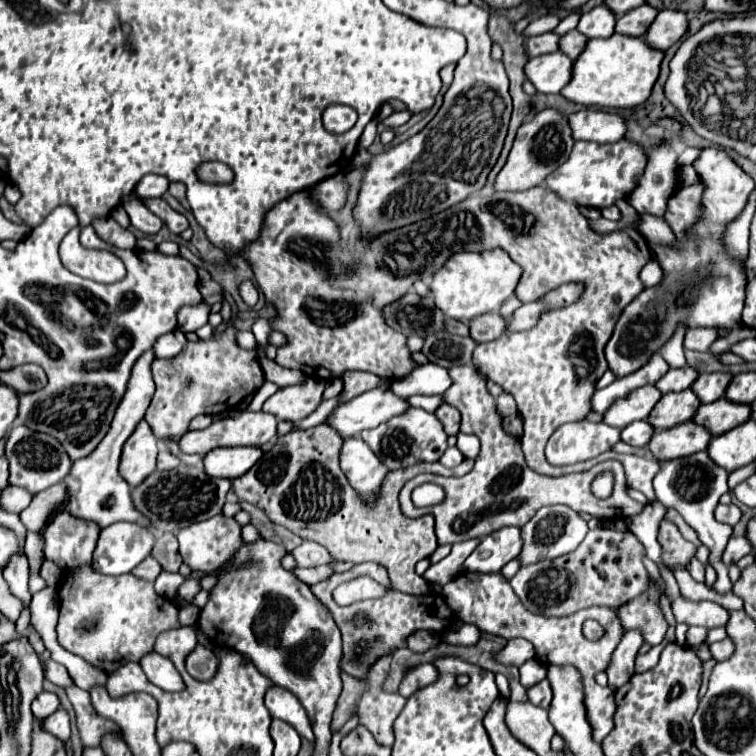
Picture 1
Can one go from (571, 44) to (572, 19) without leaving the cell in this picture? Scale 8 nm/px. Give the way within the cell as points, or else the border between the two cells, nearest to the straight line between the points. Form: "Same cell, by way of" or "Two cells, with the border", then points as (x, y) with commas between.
Two cells, with the border (559, 37), (561, 35), (567, 34), (568, 32), (571, 32), (572, 30), (577, 29)

